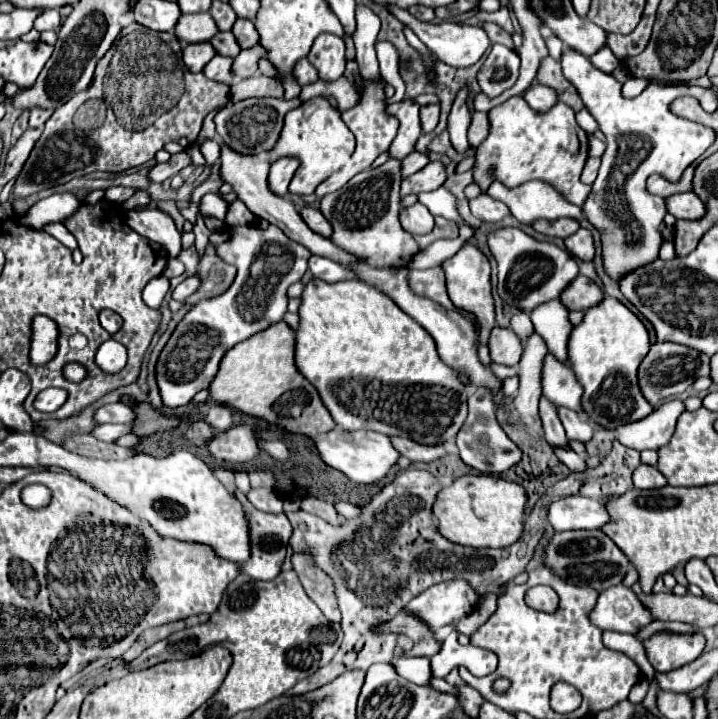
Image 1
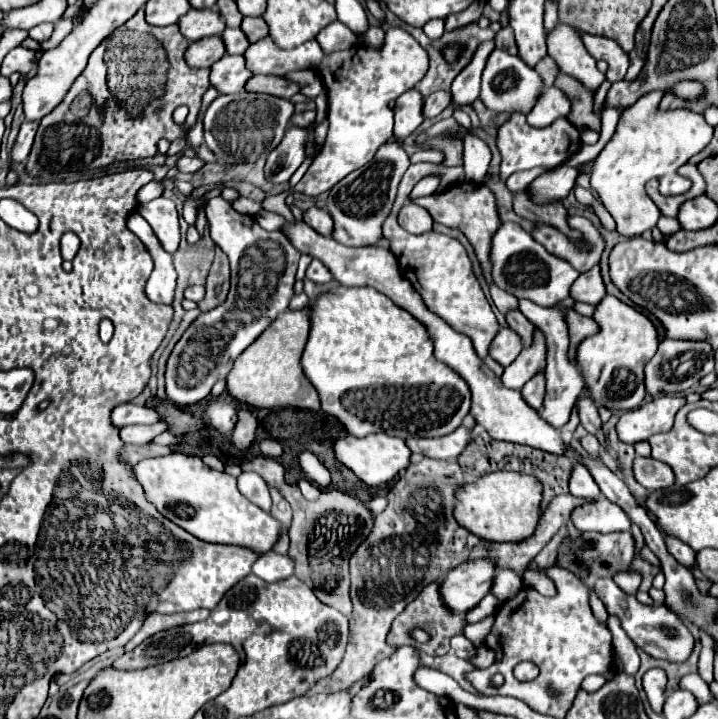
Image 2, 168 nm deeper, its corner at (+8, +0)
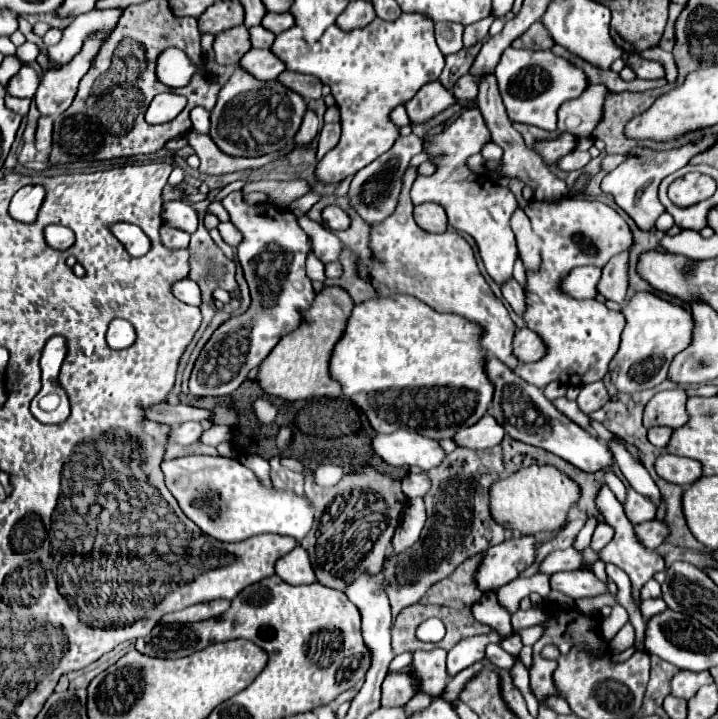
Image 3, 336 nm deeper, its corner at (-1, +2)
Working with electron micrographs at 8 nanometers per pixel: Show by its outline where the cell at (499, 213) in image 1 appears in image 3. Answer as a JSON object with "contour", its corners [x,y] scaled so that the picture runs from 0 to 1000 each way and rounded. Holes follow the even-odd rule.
{"contour":[[[666,150],[646,153],[643,161],[638,161],[616,186],[591,192],[591,209],[596,214],[604,214],[602,223],[610,228],[607,242],[602,245],[582,245],[574,259],[574,281],[607,281],[613,284],[624,298],[624,312],[641,323],[655,325],[669,348],[669,359],[685,384],[685,389],[699,398],[713,387],[713,373],[721,359],[716,323],[710,317],[710,303],[716,292],[721,289],[716,270],[708,261],[694,259],[685,248],[674,242],[660,242],[649,234],[649,220],[655,214],[666,214],[671,200],[682,195],[682,184],[671,167],[671,159]]]}

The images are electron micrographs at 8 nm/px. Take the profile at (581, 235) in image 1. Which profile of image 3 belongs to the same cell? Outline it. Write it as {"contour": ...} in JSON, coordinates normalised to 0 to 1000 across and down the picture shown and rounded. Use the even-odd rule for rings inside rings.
{"contour":[[[799,273],[780,278],[777,284],[741,278],[730,295],[741,309],[741,320],[755,331],[755,373],[752,378],[735,378],[730,448],[755,470],[755,476],[760,478],[760,492],[747,503],[721,506],[716,517],[727,529],[749,540],[758,540],[766,531],[780,531],[788,537],[813,537],[838,529],[847,517],[850,498],[861,487],[864,465],[872,445],[866,434],[847,431],[833,417],[802,417],[783,409],[777,392],[802,370],[827,367],[838,373],[852,356],[877,345],[880,323],[869,303],[864,303],[864,298],[850,287]],[[799,325],[811,325],[813,334],[830,339],[833,356],[816,356],[811,345],[799,339]]]}

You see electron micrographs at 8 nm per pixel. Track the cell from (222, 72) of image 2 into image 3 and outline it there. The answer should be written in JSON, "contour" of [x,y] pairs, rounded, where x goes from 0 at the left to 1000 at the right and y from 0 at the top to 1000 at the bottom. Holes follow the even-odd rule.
{"contour":[[[345,70],[331,92],[345,100],[348,106],[354,106],[357,111],[382,111],[390,100],[396,100],[396,89],[376,72],[376,70]]]}

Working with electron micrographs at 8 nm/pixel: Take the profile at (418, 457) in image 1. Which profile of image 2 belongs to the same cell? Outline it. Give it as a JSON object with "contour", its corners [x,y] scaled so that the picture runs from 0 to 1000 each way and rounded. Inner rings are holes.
{"contour":[[[639,592],[631,604],[614,609],[567,609],[572,629],[586,629],[609,640],[634,640],[659,615],[659,595]]]}

